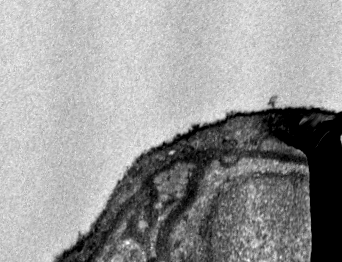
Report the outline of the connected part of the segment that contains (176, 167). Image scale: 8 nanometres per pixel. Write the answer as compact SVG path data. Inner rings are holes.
M182 160L172 164L155 176L155 212L163 210L167 204L180 199L184 195L189 176L197 169L197 166L198 164Z

